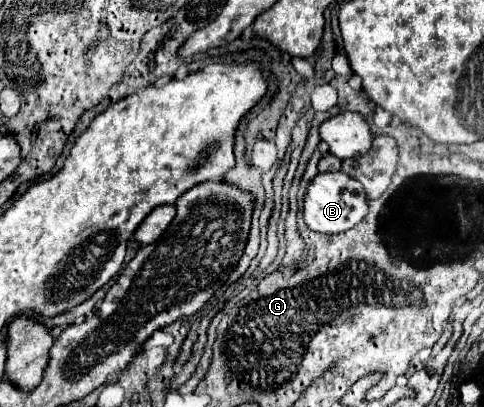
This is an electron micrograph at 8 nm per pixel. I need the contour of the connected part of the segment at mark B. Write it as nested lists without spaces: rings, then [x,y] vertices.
[[[323,172],[311,180],[303,206],[303,218],[309,230],[321,234],[341,234],[357,226],[367,214],[369,214],[369,204],[363,184],[347,176],[347,172]]]

